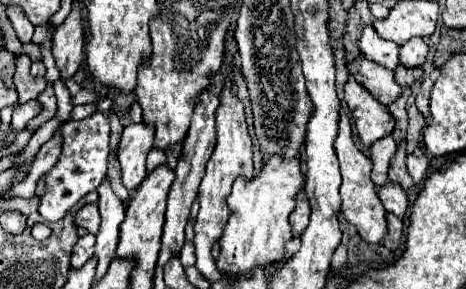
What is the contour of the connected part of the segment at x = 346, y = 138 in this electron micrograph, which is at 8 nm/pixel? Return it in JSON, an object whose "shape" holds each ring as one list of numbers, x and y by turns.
{"shape":[[341,110,341,118,339,118,339,134,335,140,335,152,339,158,339,168,341,168,341,214,345,216,345,220,349,224,353,224,359,232,359,236,369,242,369,244,379,244,381,238,387,232,387,220,385,220,385,208,375,192,375,186,369,178,371,174,371,166,373,162,353,144,351,138,351,120,347,116,345,110]]}

